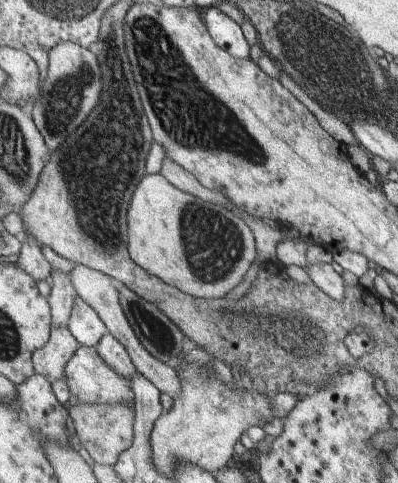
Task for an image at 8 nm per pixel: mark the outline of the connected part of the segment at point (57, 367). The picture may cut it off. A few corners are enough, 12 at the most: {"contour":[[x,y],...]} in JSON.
{"contour":[[55,326],[34,355],[35,373],[64,379],[79,348],[69,327]]}

